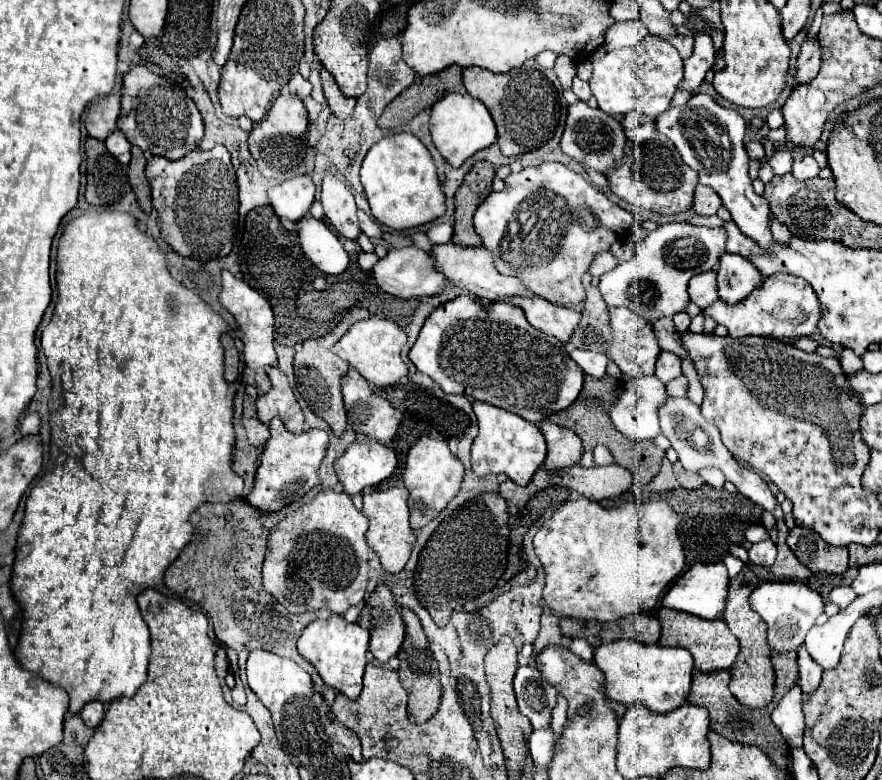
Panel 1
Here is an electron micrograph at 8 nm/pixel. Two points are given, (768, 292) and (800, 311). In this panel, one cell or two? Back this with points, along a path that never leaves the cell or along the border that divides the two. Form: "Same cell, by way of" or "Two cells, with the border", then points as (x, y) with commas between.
Same cell, by way of (790, 299), (798, 312)

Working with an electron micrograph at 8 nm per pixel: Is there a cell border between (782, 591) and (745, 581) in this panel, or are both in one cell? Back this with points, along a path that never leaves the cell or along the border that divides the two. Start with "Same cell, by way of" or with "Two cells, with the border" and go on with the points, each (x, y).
Two cells, with the border (760, 581), (759, 586), (752, 590), (750, 594), (749, 605), (766, 622), (767, 641), (773, 653)

